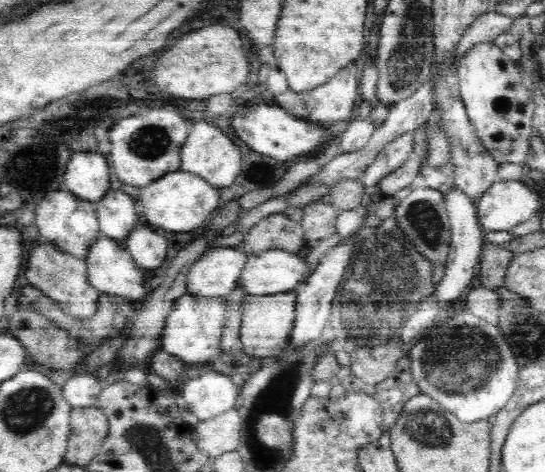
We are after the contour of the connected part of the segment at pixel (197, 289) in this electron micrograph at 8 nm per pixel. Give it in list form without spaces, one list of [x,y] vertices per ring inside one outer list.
[[[220,246],[198,258],[187,273],[187,292],[191,296],[225,298],[231,295],[247,264],[248,256],[235,246]]]

